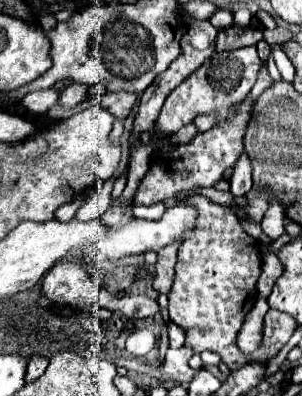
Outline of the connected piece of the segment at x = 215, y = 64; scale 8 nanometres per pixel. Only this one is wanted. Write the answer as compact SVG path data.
M254 46L212 54L198 70L194 70L178 88L168 94L158 116L158 130L164 134L174 134L184 124L190 124L196 114L228 110L230 106L242 102L242 98L246 98L258 78L260 64L262 60Z

